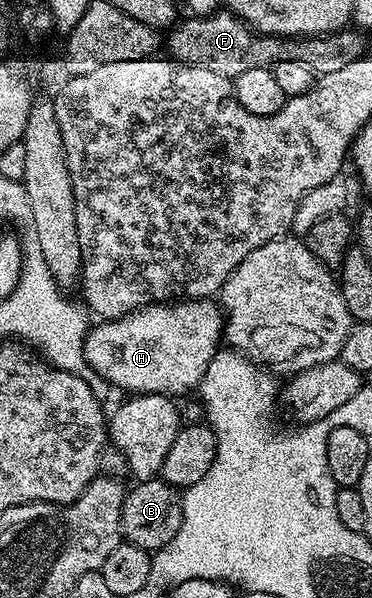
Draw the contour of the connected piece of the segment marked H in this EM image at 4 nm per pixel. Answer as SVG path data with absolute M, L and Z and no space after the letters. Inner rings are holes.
M212 299L182 300L146 304L136 312L129 312L117 320L101 320L85 333L83 355L86 365L93 368L109 384L122 388L125 394L160 392L177 394L188 388L196 389L211 366L211 358L223 344L223 312Z

